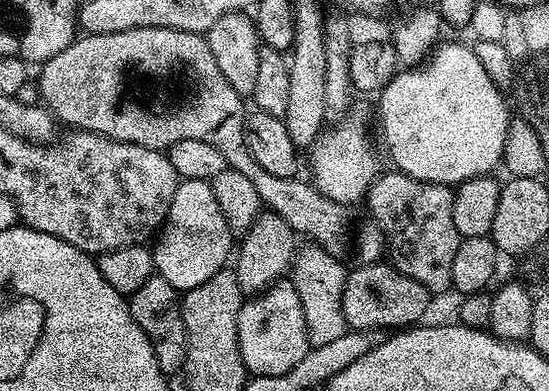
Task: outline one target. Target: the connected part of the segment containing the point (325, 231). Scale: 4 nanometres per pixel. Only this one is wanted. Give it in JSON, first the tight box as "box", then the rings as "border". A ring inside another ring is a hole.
{"box":[37,27,387,267],"border":[[[145,27],[120,33],[88,33],[72,41],[69,47],[65,47],[65,51],[42,62],[40,69],[43,70],[37,77],[37,84],[42,104],[62,124],[64,121],[71,125],[67,127],[89,129],[109,139],[128,141],[160,151],[166,151],[173,143],[181,143],[181,139],[201,139],[201,143],[210,143],[217,147],[217,151],[221,151],[221,155],[225,155],[228,169],[236,169],[241,171],[241,175],[246,175],[253,187],[257,187],[257,195],[264,206],[270,212],[281,215],[281,219],[285,219],[285,223],[289,223],[289,227],[300,238],[308,237],[308,242],[333,255],[333,259],[345,267],[378,265],[384,260],[387,248],[385,235],[378,223],[365,215],[362,208],[329,199],[310,180],[302,181],[302,176],[269,175],[269,171],[265,171],[265,167],[261,167],[261,163],[249,155],[249,147],[245,143],[249,113],[243,110],[244,98],[233,91],[225,75],[221,75],[221,67],[217,67],[217,62],[213,60],[213,51],[209,51],[204,34],[165,27]]]}

